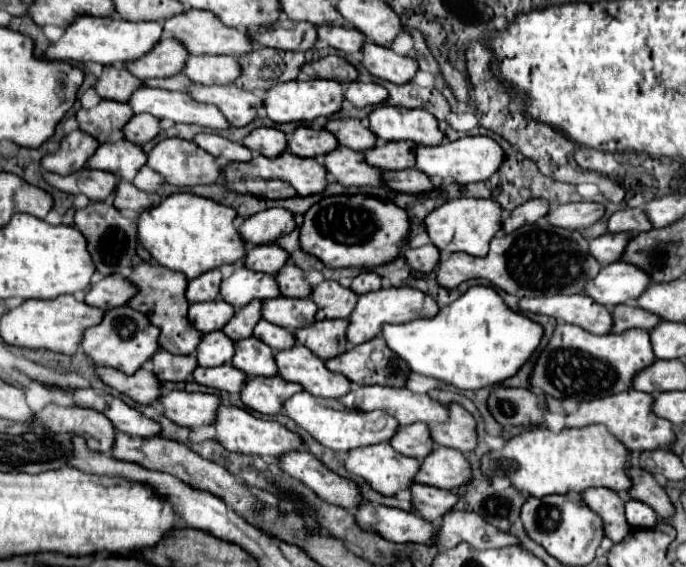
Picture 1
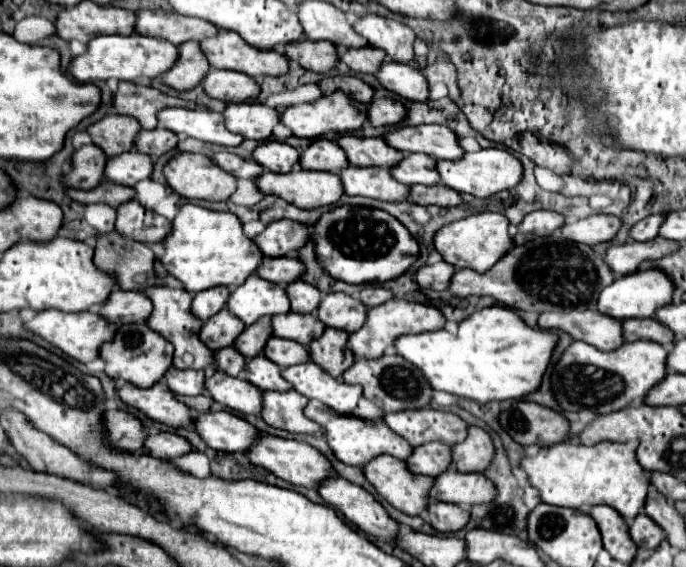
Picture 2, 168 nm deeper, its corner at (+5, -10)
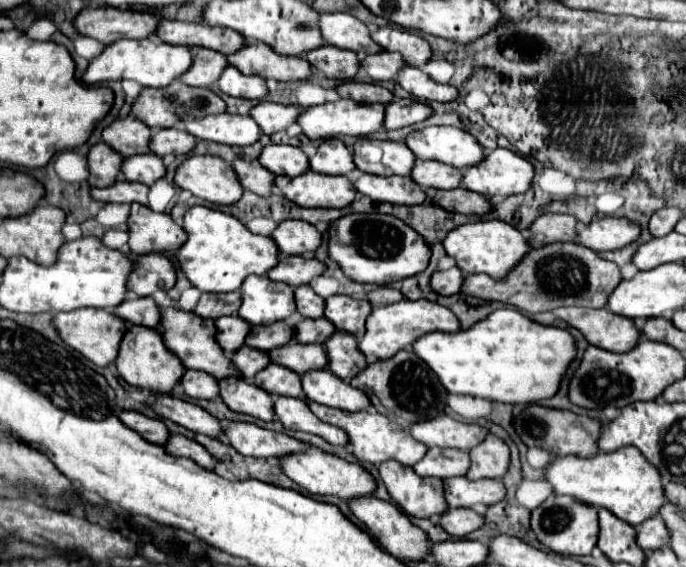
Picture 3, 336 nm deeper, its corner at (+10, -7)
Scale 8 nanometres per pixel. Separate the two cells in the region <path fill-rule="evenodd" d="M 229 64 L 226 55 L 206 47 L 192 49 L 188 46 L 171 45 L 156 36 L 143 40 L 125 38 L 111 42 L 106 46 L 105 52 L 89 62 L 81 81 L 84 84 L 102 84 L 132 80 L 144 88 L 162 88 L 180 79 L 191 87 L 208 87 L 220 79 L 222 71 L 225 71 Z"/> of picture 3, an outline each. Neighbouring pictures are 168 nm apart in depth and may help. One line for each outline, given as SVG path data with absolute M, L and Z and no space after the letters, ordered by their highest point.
M156 36L143 40L126 38L114 40L106 46L105 52L89 62L81 81L84 84L102 84L110 81L132 80L144 88L167 87L190 69L193 65L193 55L194 49L165 43Z
M206 47L194 49L193 65L180 78L180 81L191 87L208 87L220 79L222 71L228 67L226 55Z

